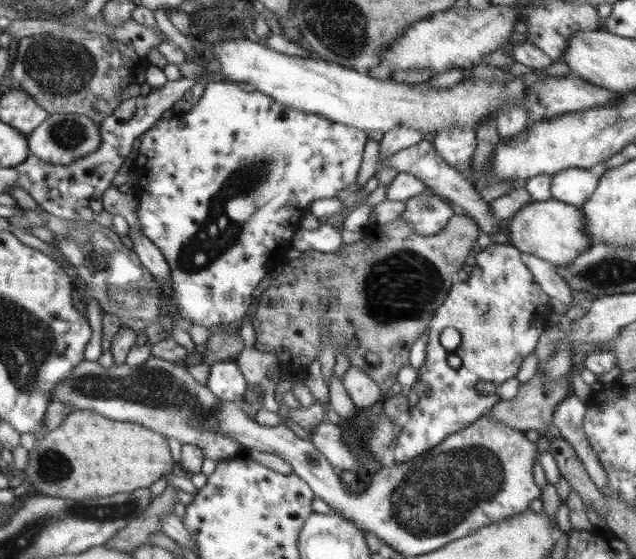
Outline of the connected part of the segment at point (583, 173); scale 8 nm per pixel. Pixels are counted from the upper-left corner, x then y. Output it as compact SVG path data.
M601 165L595 168L567 168L553 174L550 192L553 198L580 208L595 191L605 169Z

